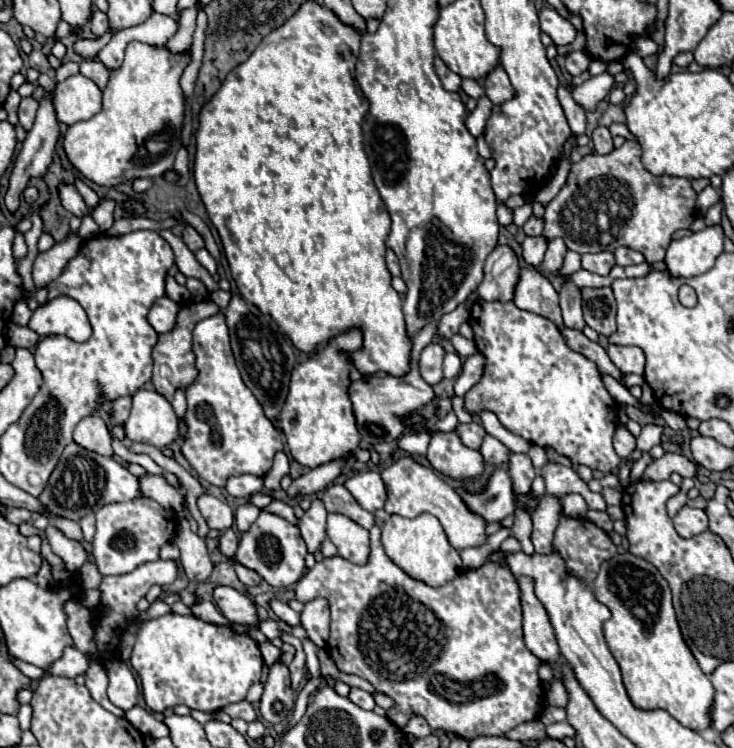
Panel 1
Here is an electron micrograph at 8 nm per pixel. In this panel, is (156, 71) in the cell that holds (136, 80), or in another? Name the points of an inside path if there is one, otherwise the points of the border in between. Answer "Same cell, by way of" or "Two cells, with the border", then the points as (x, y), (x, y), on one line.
Same cell, by way of (149, 86)

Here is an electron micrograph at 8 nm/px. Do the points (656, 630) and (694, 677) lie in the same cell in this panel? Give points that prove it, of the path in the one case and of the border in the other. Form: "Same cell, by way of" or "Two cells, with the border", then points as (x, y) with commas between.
Same cell, by way of (675, 651)

